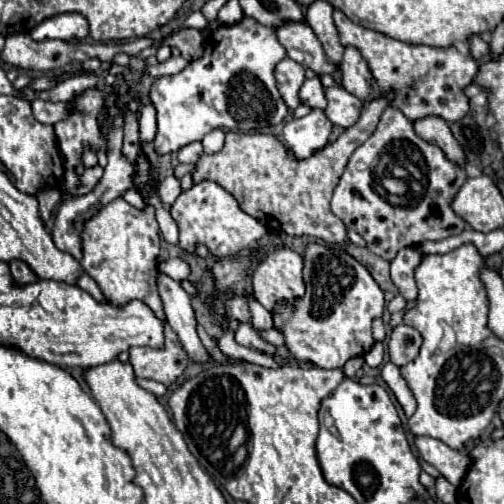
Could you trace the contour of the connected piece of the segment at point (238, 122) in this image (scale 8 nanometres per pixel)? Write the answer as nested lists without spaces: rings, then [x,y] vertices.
[[[244,17],[236,25],[220,25],[216,31],[212,31],[204,55],[200,59],[188,63],[188,67],[176,75],[154,79],[150,87],[150,99],[158,111],[158,131],[154,139],[156,155],[166,155],[182,149],[188,143],[202,141],[206,133],[218,127],[230,131],[250,131],[250,129],[262,129],[282,123],[288,115],[288,107],[282,101],[282,95],[276,87],[274,69],[284,57],[286,57],[286,49],[280,45],[276,31],[266,29],[264,25],[258,25],[248,17]]]

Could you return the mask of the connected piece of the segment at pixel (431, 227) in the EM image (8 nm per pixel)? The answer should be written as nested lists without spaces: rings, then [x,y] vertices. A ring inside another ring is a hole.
[[[386,107],[376,131],[352,153],[346,171],[334,191],[332,211],[346,223],[348,229],[360,233],[366,239],[368,251],[386,261],[392,261],[396,253],[404,247],[414,247],[424,241],[440,241],[452,235],[460,235],[464,231],[466,221],[452,209],[452,201],[464,181],[464,169],[458,169],[454,163],[450,163],[444,157],[442,149],[422,141],[414,133],[412,123],[398,109]]]

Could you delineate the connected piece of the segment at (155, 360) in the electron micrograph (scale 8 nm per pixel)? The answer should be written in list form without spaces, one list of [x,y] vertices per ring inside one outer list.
[[[168,327],[166,345],[162,349],[152,347],[130,347],[130,363],[136,377],[146,377],[170,387],[184,373],[188,357],[178,341],[178,335]]]

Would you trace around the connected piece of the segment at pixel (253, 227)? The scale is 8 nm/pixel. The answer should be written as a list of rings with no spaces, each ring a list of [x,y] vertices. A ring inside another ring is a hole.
[[[202,181],[198,185],[192,185],[188,191],[180,193],[176,203],[170,207],[170,215],[180,227],[180,247],[186,251],[194,251],[194,245],[198,241],[206,243],[212,255],[226,257],[234,255],[236,251],[252,247],[262,235],[268,233],[268,229],[256,221],[254,217],[242,213],[238,209],[238,203],[230,193],[226,193],[220,185],[214,181]]]

